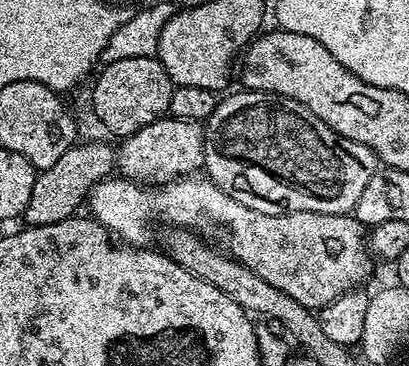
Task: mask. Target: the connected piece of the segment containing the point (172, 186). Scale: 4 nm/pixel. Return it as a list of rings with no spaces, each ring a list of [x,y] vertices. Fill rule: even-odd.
[[[108,177],[102,179],[96,187],[92,188],[89,194],[89,207],[91,203],[90,214],[98,221],[102,227],[107,228],[112,236],[118,237],[124,244],[133,247],[147,247],[150,244],[151,231],[147,228],[147,218],[150,215],[160,215],[164,219],[164,224],[181,227],[184,229],[194,229],[199,233],[207,233],[203,231],[224,231],[223,239],[227,242],[226,250],[231,258],[237,260],[241,265],[245,265],[253,273],[257,273],[257,277],[261,277],[265,281],[269,281],[269,285],[273,285],[277,289],[281,289],[281,293],[287,293],[289,297],[293,297],[293,301],[301,301],[301,305],[312,309],[318,309],[329,305],[329,301],[333,301],[337,297],[341,297],[347,291],[356,290],[360,286],[359,283],[371,271],[372,256],[369,254],[369,243],[365,238],[365,228],[363,224],[355,220],[354,214],[350,215],[326,215],[325,213],[317,213],[316,211],[290,211],[287,215],[266,215],[265,213],[257,213],[257,209],[249,209],[245,205],[241,205],[237,201],[233,201],[233,197],[226,195],[216,183],[212,183],[206,177],[180,177],[174,181],[168,181],[162,185],[144,185],[135,182],[134,179],[124,179],[122,177]]]

